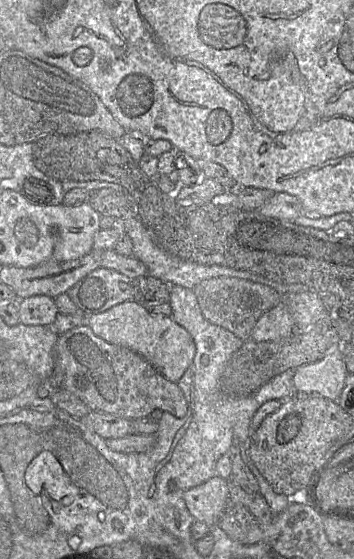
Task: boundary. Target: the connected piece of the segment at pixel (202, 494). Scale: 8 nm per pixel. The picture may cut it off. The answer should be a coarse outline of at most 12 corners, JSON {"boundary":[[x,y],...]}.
{"boundary":[[216,475],[189,489],[185,502],[196,521],[218,524],[229,480]]}

